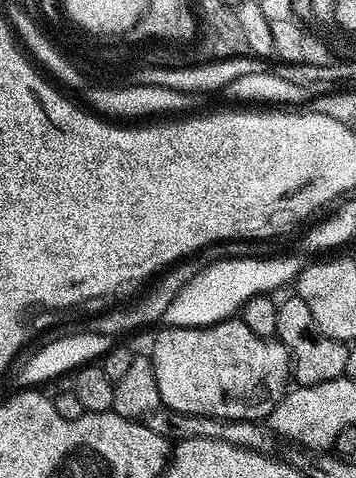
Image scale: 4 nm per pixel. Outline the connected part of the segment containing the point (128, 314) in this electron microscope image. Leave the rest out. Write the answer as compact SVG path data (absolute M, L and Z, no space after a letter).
M234 239L224 240L220 243L213 243L209 247L204 247L189 260L183 261L175 266L168 268L155 282L157 282L131 309L117 309L103 313L92 319L88 330L92 333L99 333L117 337L119 333L131 331L156 321L160 322L167 307L177 297L177 293L183 289L187 282L193 279L194 275L200 272L206 265L222 259L241 259L241 258L269 258L276 256L276 242L266 239Z

